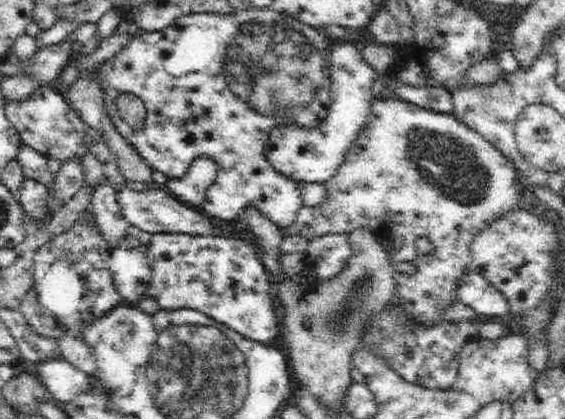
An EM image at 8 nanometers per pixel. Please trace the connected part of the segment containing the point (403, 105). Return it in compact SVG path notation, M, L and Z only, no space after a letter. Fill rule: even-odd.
M382 99L374 100L372 106L370 106L370 116L366 120L366 126L360 130L358 138L354 140L352 148L348 154L346 154L344 163L338 169L338 172L328 178L326 182L326 189L328 189L328 198L324 204L320 204L318 208L308 208L303 207L298 216L296 216L296 222L288 227L283 227L281 229L282 236L300 234L306 239L310 240L317 236L322 236L325 234L349 234L350 232L356 230L356 228L370 228L371 231L377 236L377 238L384 238L386 242L386 250L389 254L392 264L395 262L408 261L416 267L416 273L408 275L400 271L395 271L393 274L396 297L395 302L400 306L400 308L414 319L418 323L424 326L431 326L440 323L444 319L444 312L446 308L450 308L452 304L459 302L457 296L457 288L462 282L462 278L472 271L471 262L472 257L470 256L470 244L472 244L472 238L486 226L490 224L492 220L512 212L512 210L520 209L520 202L522 202L522 193L527 185L523 182L521 178L521 173L515 168L512 162L504 156L502 152L499 152L493 144L490 144L480 133L472 130L464 122L460 121L456 115L452 113L441 113L438 111L433 111L410 101L404 101L402 99ZM419 236L426 236L430 242L434 245L434 252L427 254L420 254L417 252L416 247L414 247L414 241Z

